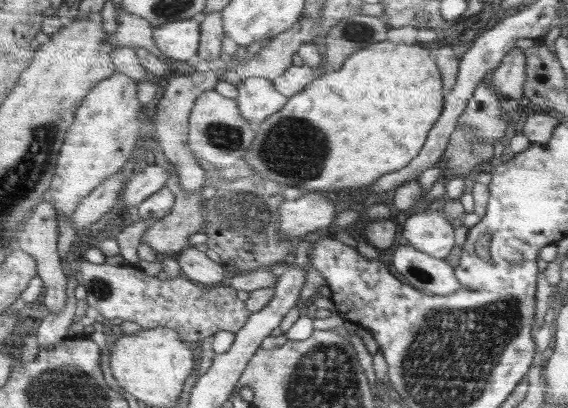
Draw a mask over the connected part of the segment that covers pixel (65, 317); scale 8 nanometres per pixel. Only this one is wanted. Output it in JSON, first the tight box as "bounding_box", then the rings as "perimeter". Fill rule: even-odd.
{"bounding_box":[36,271,78,349],"perimeter":[[[68,271],[66,277],[68,279],[66,287],[68,302],[66,302],[66,308],[54,314],[50,313],[42,320],[42,324],[38,326],[36,331],[40,349],[54,346],[56,342],[60,342],[67,336],[68,328],[73,324],[77,302],[74,288],[78,286],[78,281],[72,271]]]}

